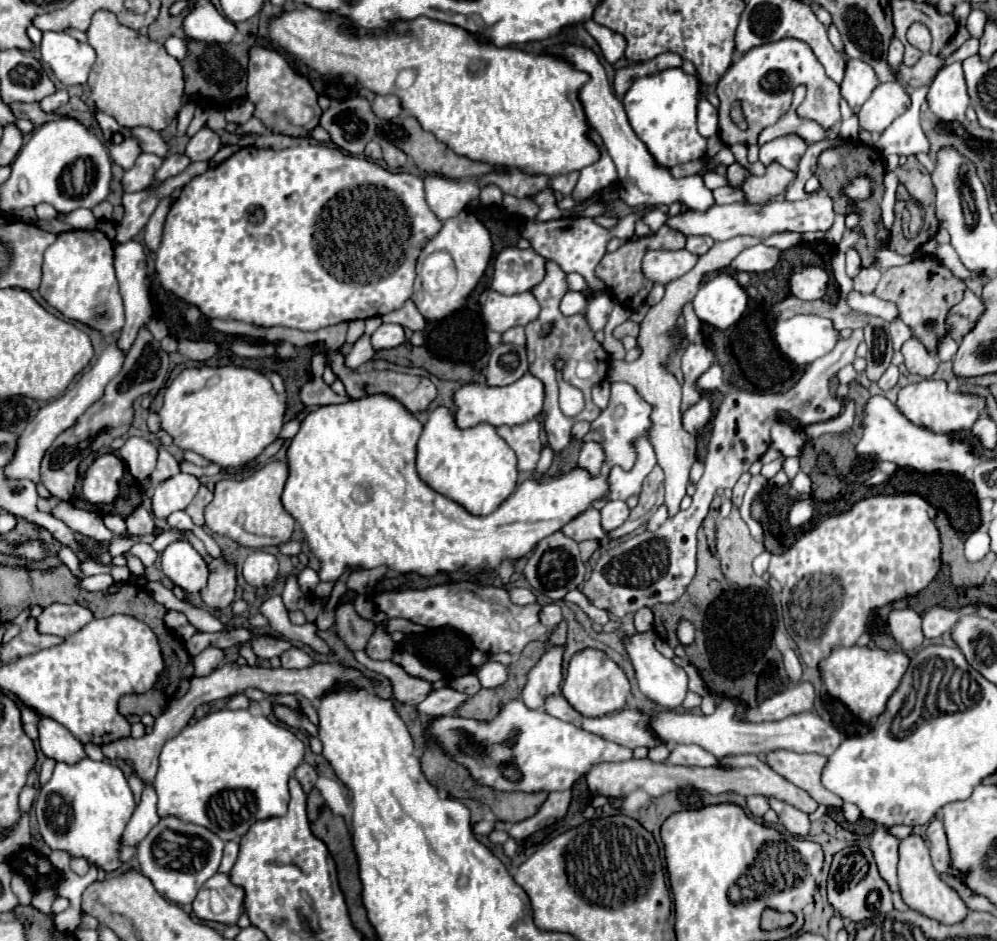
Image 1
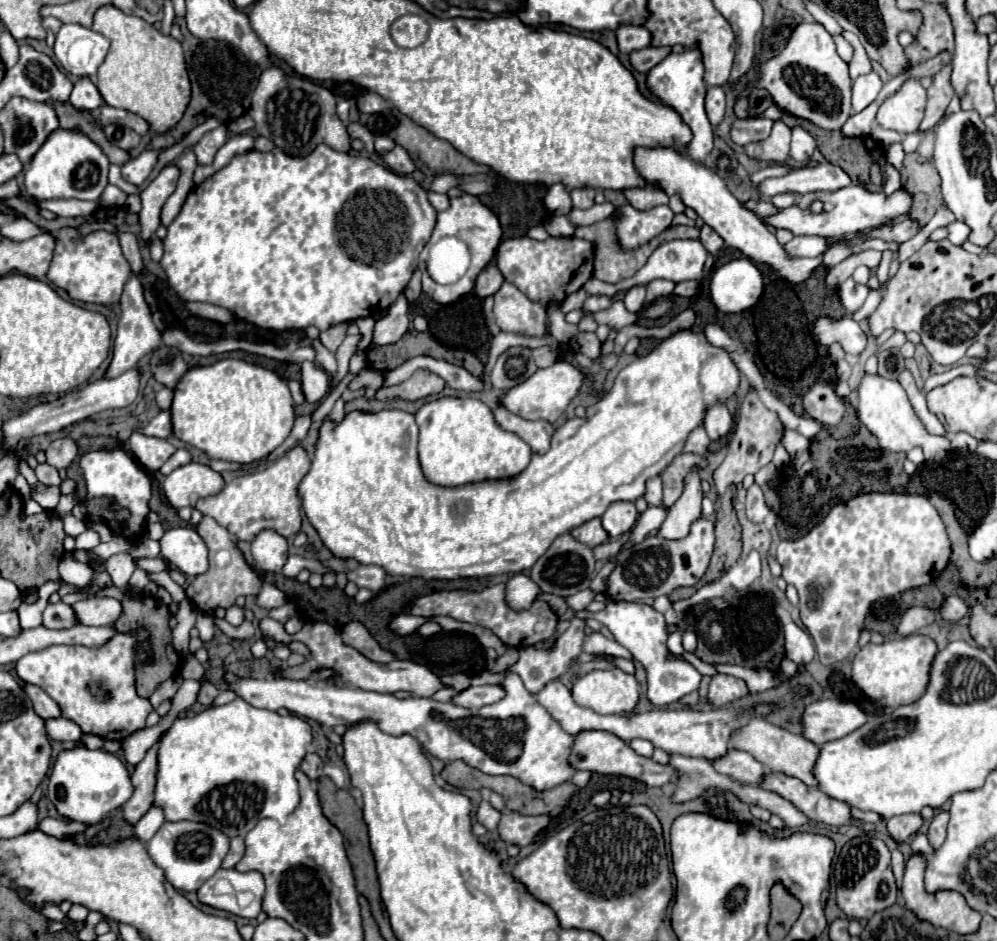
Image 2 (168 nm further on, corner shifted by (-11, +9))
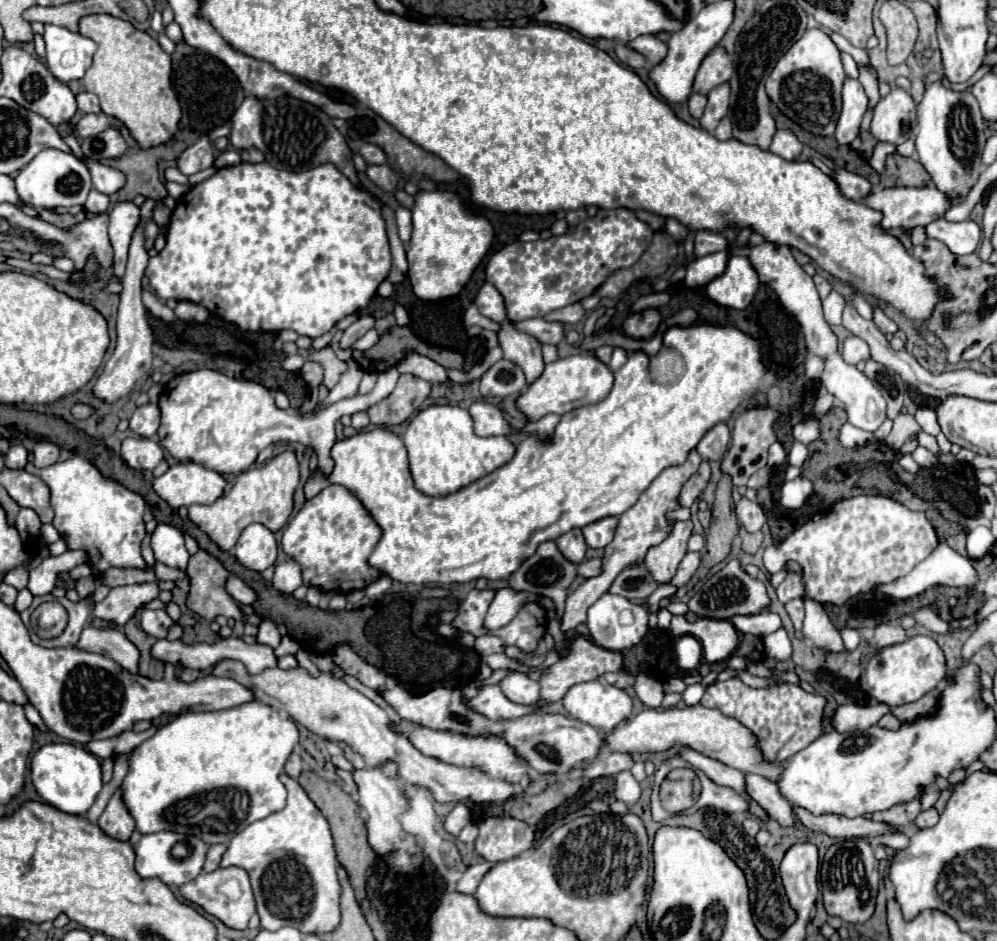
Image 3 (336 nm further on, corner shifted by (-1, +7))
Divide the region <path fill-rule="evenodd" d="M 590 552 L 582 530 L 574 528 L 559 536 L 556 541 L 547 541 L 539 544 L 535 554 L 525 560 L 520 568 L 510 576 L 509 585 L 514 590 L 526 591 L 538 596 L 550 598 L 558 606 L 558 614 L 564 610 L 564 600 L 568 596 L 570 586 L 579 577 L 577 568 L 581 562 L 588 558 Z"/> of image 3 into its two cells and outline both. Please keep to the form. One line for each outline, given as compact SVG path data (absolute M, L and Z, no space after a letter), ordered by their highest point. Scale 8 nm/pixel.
M574 528L562 534L556 539L556 545L560 552L568 558L570 561L574 561L574 564L580 565L581 562L588 558L590 549L586 544L582 530L580 528Z
M547 541L539 544L535 554L530 559L525 560L520 568L510 576L509 585L514 590L526 591L538 596L550 598L558 606L558 614L564 610L564 600L568 596L570 586L579 577L578 565L574 561L568 560L556 545L555 541Z

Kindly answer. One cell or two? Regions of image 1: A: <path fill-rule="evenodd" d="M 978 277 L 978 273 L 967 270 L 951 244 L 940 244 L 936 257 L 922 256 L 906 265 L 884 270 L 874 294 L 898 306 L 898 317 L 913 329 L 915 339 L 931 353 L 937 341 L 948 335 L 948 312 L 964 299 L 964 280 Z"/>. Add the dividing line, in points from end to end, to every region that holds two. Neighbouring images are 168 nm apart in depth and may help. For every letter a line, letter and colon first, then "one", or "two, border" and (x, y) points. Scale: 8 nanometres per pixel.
A: two, border (935, 258), (953, 275), (963, 280)

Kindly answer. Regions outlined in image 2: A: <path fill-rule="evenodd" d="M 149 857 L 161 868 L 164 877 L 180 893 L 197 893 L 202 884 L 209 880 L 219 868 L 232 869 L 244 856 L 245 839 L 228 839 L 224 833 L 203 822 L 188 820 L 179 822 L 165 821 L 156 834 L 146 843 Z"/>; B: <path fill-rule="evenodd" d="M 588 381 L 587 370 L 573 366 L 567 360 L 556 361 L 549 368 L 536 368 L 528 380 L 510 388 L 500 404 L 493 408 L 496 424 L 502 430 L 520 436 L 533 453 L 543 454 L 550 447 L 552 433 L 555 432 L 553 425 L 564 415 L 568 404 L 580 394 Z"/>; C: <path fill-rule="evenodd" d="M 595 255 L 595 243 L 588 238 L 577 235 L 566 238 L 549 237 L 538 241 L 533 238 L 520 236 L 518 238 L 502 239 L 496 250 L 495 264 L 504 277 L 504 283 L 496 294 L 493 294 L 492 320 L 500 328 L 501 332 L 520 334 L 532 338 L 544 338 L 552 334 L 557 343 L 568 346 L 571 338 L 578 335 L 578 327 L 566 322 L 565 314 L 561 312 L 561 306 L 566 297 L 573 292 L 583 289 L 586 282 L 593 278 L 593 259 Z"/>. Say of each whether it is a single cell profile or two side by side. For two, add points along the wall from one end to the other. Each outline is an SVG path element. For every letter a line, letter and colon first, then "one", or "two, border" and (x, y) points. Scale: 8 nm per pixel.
A: two, border (230, 839), (229, 847), (220, 864), (221, 866)
B: two, border (500, 405), (526, 419), (541, 419), (548, 421), (552, 425)
C: two, border (505, 281), (515, 285), (532, 301), (539, 302), (545, 308), (549, 333)

